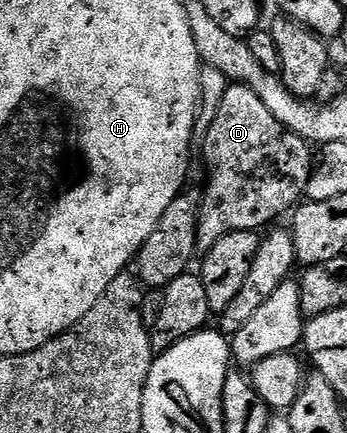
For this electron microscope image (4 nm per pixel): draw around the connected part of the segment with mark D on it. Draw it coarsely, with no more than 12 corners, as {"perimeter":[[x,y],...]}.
{"perimeter":[[246,84],[203,139],[198,253],[306,195],[310,145]]}

